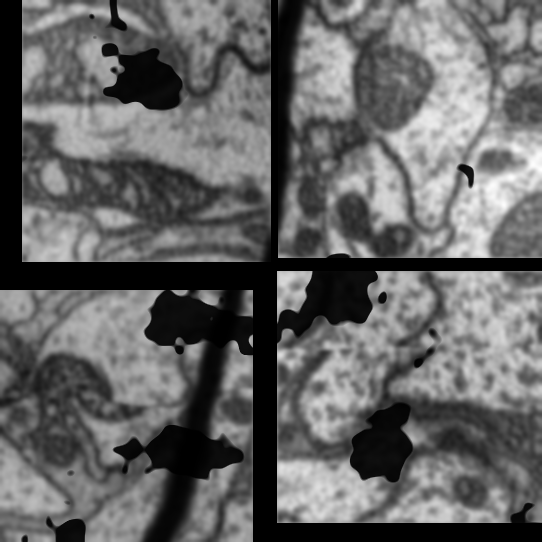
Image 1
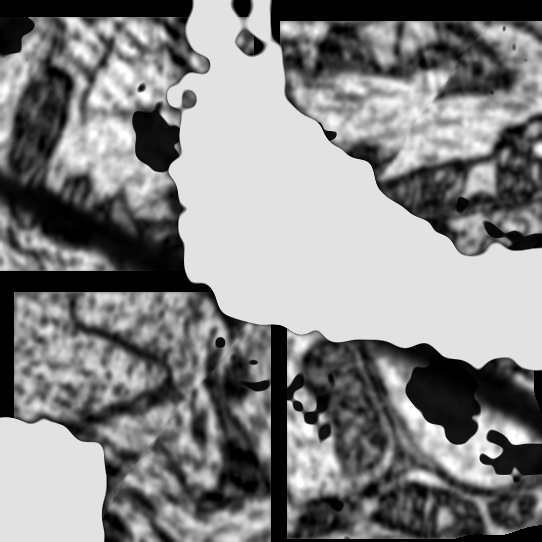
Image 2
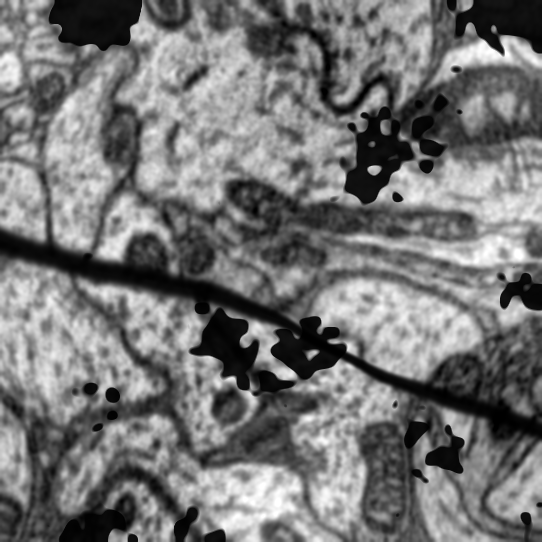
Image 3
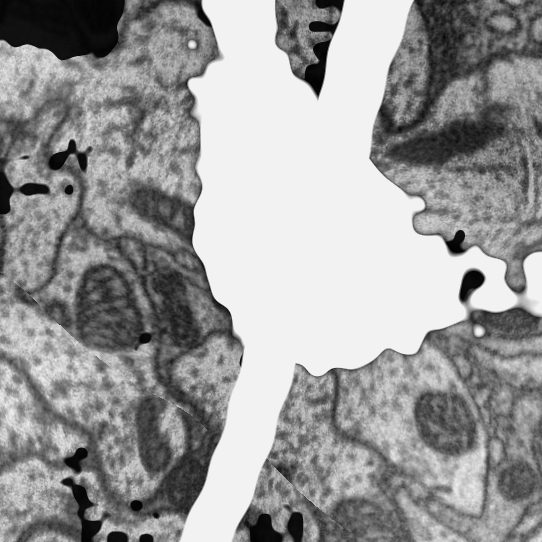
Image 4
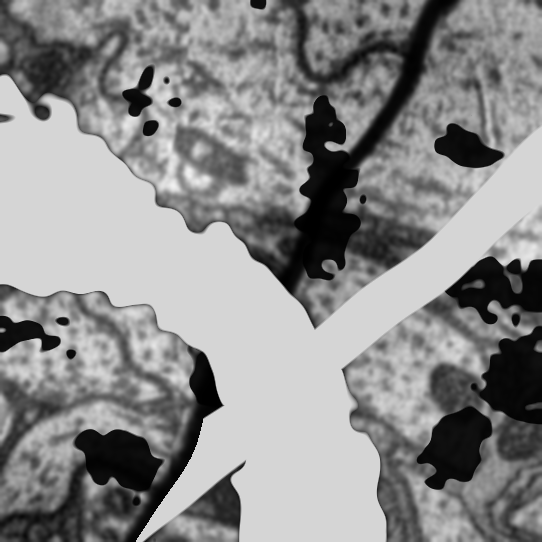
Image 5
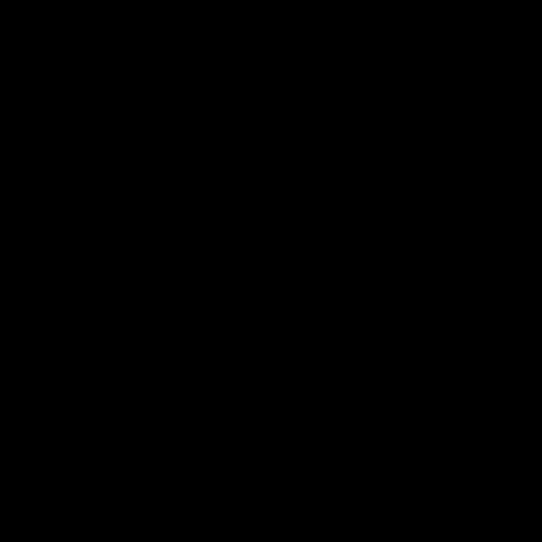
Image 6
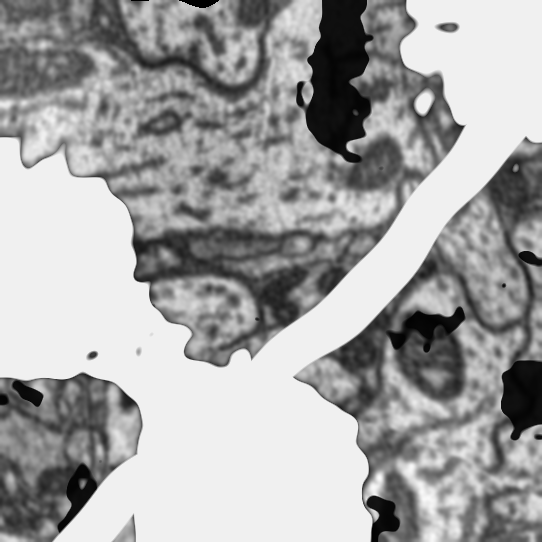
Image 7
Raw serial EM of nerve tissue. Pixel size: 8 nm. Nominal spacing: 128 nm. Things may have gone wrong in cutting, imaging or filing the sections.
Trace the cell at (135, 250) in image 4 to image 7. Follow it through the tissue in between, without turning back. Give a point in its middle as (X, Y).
(365, 244)

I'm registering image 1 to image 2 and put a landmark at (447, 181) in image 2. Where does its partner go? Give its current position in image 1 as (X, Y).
(47, 174)

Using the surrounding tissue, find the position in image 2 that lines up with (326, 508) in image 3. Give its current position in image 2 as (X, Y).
(303, 498)

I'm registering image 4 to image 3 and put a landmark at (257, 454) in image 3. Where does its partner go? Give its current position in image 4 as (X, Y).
(186, 502)

